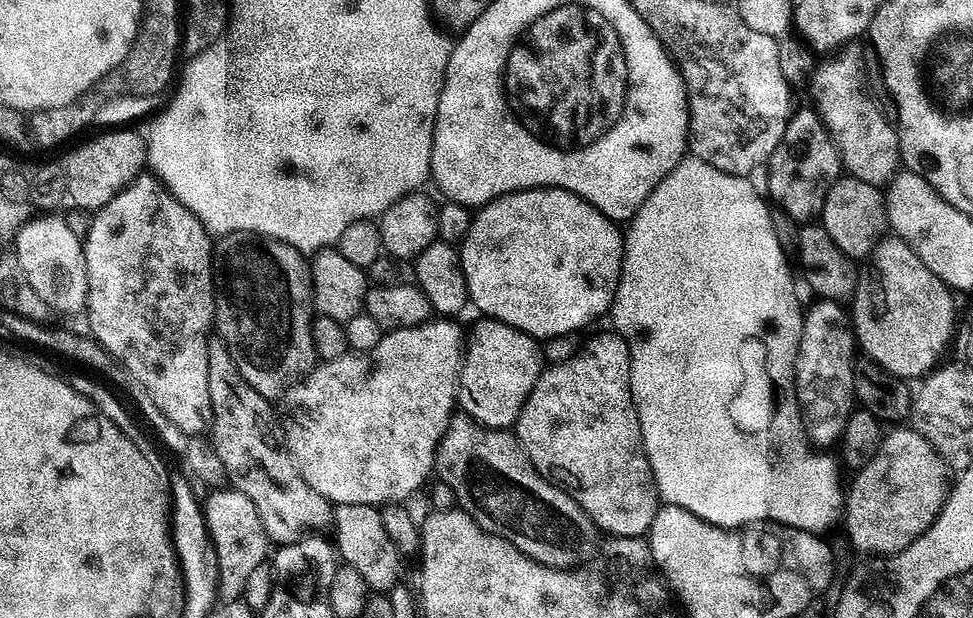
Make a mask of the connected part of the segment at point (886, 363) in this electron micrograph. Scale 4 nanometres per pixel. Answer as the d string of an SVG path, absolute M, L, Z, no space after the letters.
M881 239L859 273L856 295L850 301L850 323L857 345L867 359L873 360L893 378L919 381L941 363L940 355L952 340L952 331L956 328L956 304L952 301L954 292L928 269L926 262L922 262L914 250L910 250L905 240L888 239Z

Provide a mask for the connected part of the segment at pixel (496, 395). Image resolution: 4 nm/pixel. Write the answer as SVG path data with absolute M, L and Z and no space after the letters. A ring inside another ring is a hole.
M480 318L480 321L473 326L472 332L470 328L467 333L464 366L460 370L460 383L463 391L468 391L468 396L472 399L471 415L480 424L485 424L488 428L511 429L520 416L520 411L530 390L534 390L541 371L542 348L537 337L526 334L501 320L487 318Z

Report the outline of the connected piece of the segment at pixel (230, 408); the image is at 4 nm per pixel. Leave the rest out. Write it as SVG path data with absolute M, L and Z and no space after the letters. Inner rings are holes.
M219 338L208 342L208 381L213 415L210 443L222 458L222 466L226 466L228 484L254 502L269 541L276 546L292 544L309 530L331 525L334 505L306 483L296 469L284 442L277 409L275 412L268 405L269 397L258 394L242 378L230 350Z

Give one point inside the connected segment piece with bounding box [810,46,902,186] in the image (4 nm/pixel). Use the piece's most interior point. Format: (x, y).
(869, 144)

